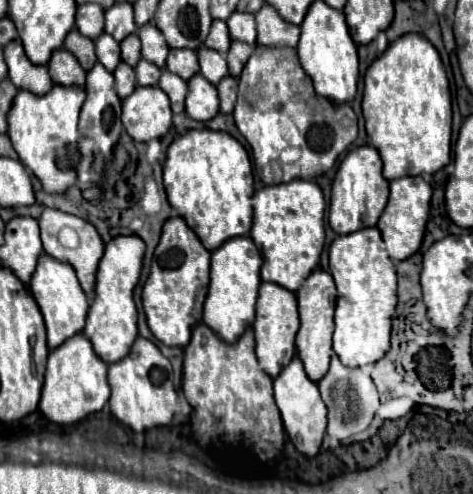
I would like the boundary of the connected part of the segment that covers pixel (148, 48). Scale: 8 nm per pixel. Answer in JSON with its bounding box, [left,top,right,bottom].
[138,22,170,68]

